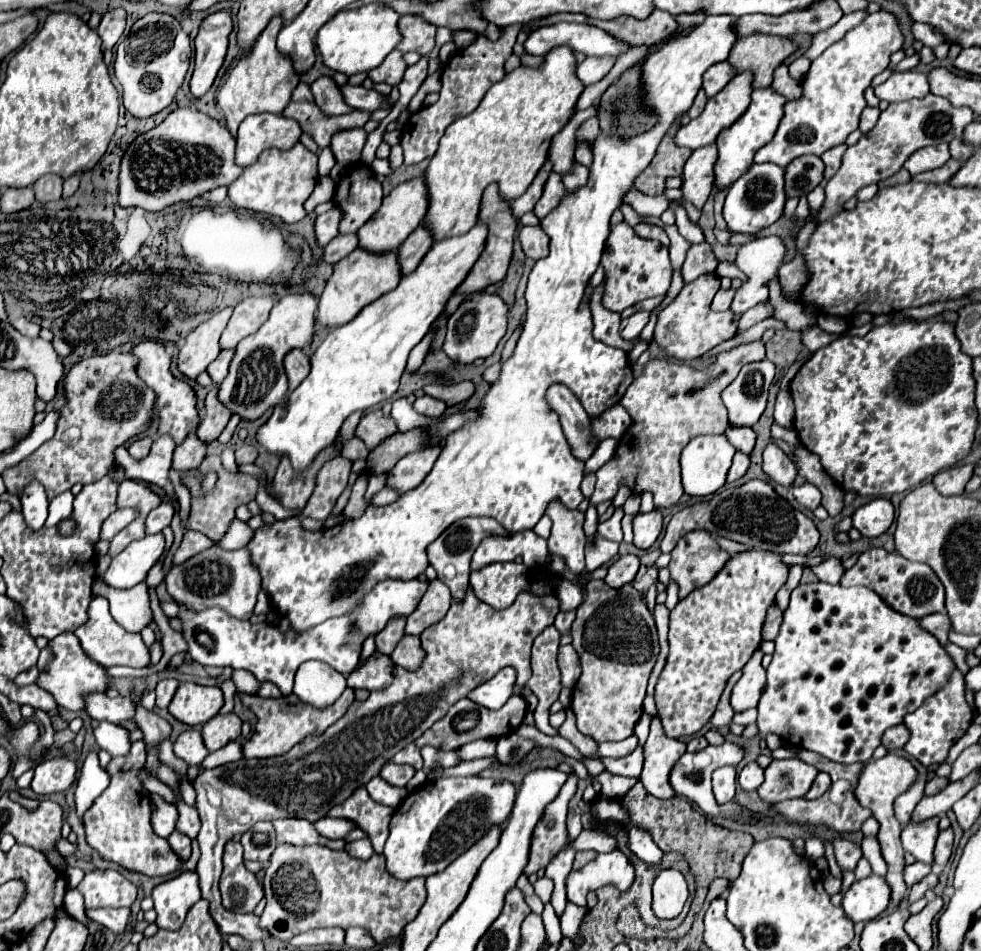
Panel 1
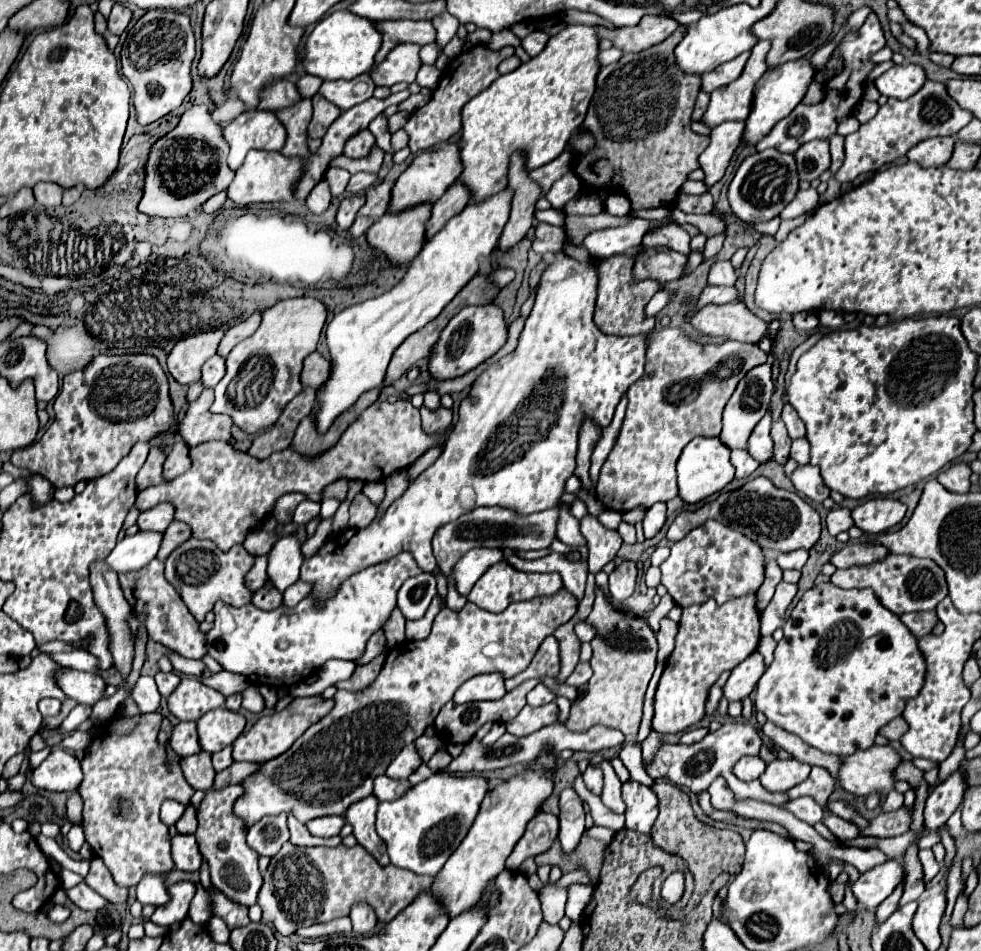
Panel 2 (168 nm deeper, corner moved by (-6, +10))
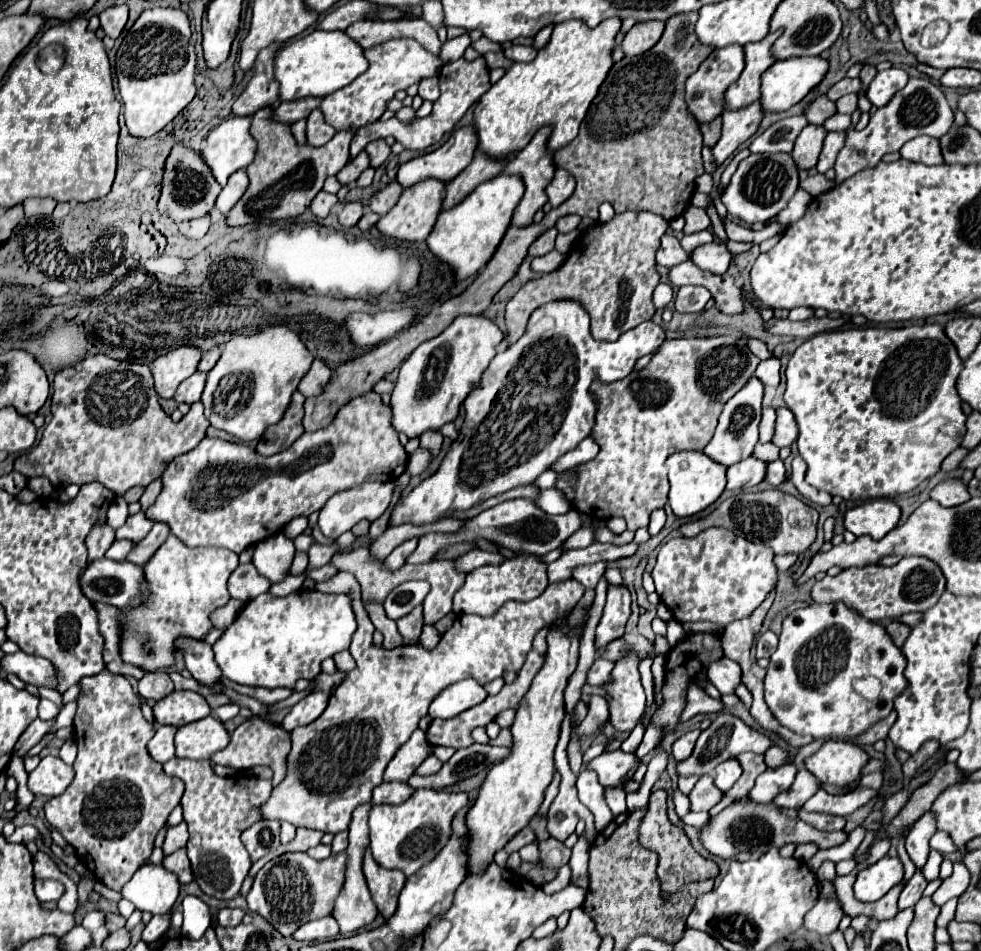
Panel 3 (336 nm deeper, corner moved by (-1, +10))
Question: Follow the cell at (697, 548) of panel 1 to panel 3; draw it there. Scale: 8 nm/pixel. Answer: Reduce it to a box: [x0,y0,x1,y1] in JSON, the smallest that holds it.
[652,528,776,626]

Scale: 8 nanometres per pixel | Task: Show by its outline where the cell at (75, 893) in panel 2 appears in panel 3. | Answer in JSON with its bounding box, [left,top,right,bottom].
[34,880,64,900]

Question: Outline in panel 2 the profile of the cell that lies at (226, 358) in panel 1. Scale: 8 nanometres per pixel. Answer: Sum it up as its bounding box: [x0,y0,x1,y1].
[201,356,225,388]

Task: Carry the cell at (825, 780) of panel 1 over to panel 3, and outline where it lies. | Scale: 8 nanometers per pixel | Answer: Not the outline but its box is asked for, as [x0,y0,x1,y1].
[774,768,820,808]

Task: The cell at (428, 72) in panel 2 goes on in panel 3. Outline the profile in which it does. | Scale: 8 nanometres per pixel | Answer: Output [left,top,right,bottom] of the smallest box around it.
[418,78,440,102]

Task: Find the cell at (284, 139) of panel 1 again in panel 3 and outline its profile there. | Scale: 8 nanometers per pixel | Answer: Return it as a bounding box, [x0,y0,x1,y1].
[200,116,258,186]

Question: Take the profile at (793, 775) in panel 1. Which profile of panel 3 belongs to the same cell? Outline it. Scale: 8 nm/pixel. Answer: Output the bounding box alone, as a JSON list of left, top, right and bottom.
[748,762,798,802]

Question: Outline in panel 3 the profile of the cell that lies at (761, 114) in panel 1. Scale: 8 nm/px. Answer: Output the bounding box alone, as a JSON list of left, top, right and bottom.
[760,56,828,112]

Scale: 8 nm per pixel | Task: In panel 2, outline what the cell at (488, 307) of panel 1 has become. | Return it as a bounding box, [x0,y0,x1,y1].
[425,304,507,380]

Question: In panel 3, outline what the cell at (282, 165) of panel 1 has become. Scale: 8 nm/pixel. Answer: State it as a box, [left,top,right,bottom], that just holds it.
[216,170,250,214]

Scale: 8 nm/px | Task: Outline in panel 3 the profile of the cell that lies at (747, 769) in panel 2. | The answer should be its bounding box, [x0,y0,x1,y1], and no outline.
[714,758,742,792]

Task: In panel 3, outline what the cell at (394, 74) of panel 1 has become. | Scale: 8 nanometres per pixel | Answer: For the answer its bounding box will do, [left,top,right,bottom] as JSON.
[320,38,442,130]

